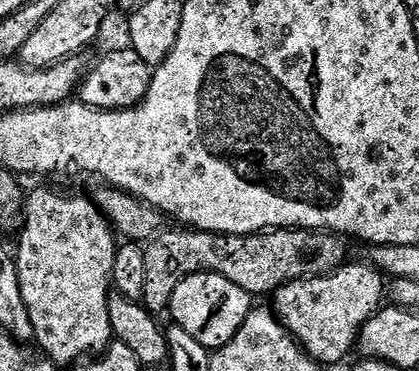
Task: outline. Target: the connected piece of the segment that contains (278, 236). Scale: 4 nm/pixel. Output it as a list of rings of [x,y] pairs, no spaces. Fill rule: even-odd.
[[[190,227],[164,228],[156,232],[155,236],[146,242],[143,254],[145,255],[145,291],[143,304],[146,309],[156,315],[162,314],[171,303],[173,291],[177,291],[177,283],[181,283],[189,275],[204,271],[217,271],[225,279],[237,283],[246,293],[274,294],[285,283],[300,281],[303,277],[317,277],[332,272],[348,260],[347,245],[340,234],[318,229],[268,229],[262,233],[250,233],[248,237],[225,235],[224,233],[205,233]]]

